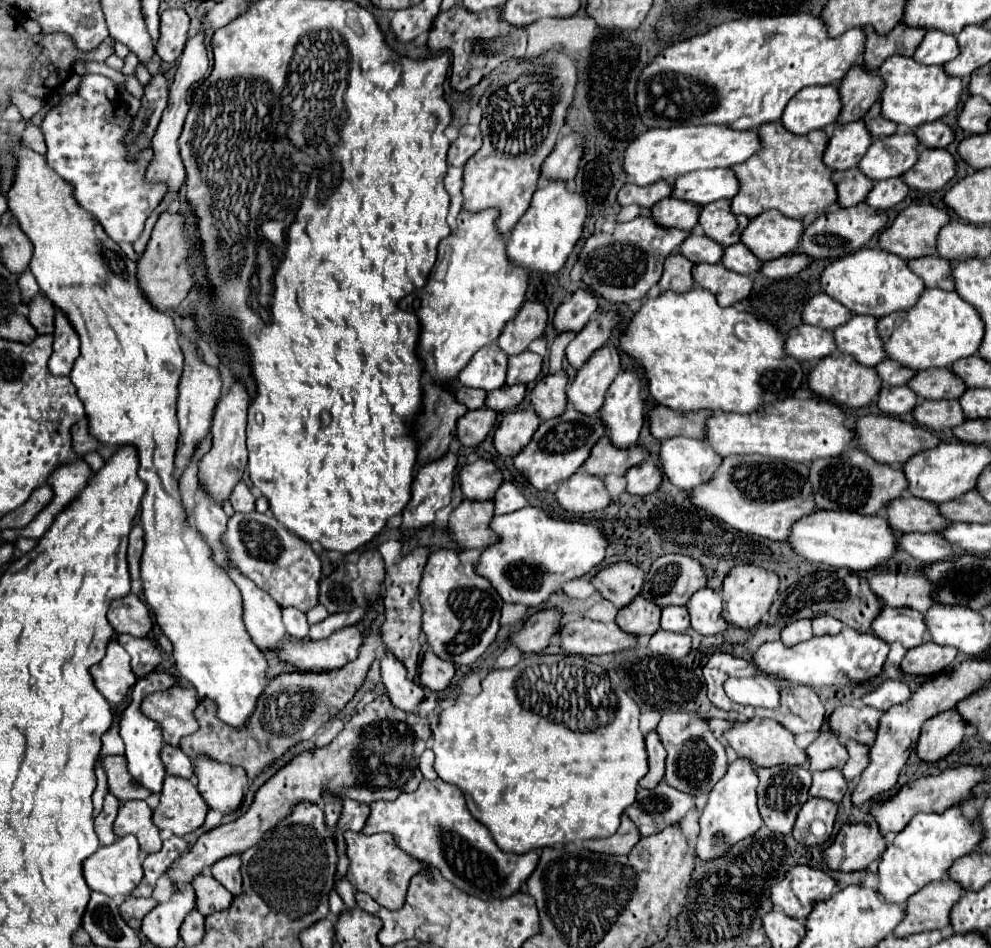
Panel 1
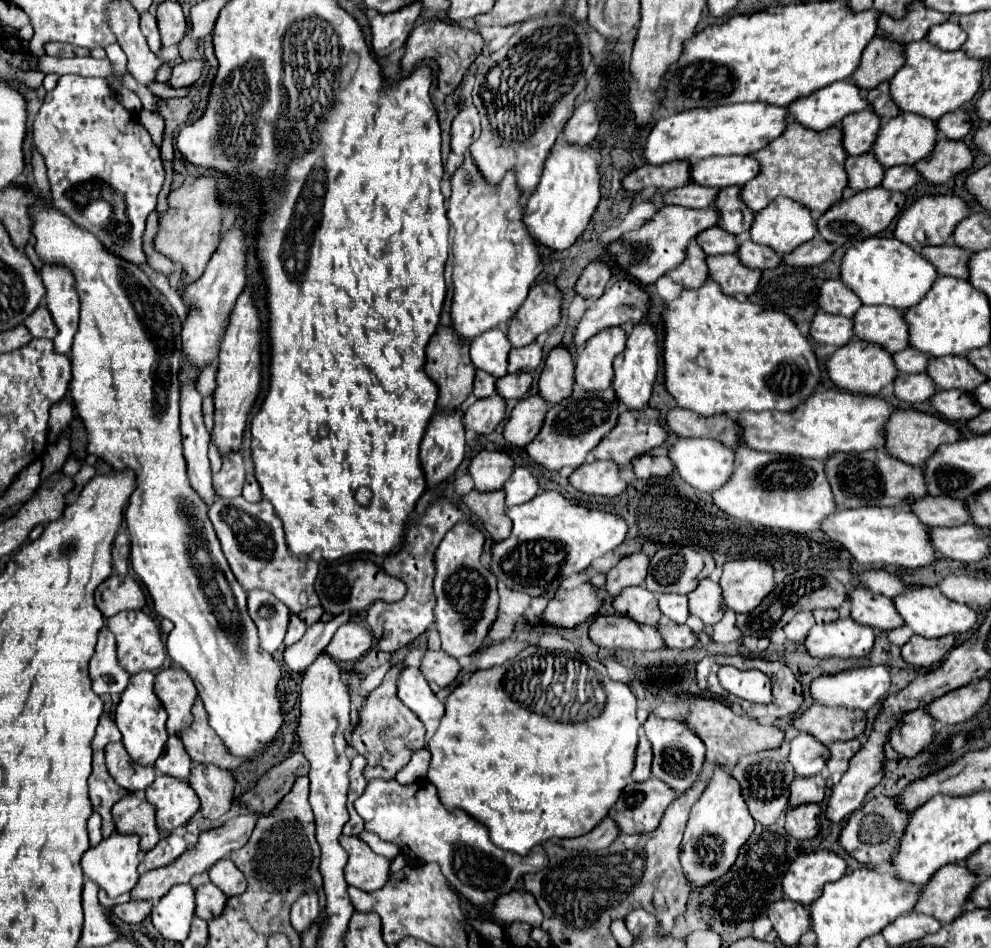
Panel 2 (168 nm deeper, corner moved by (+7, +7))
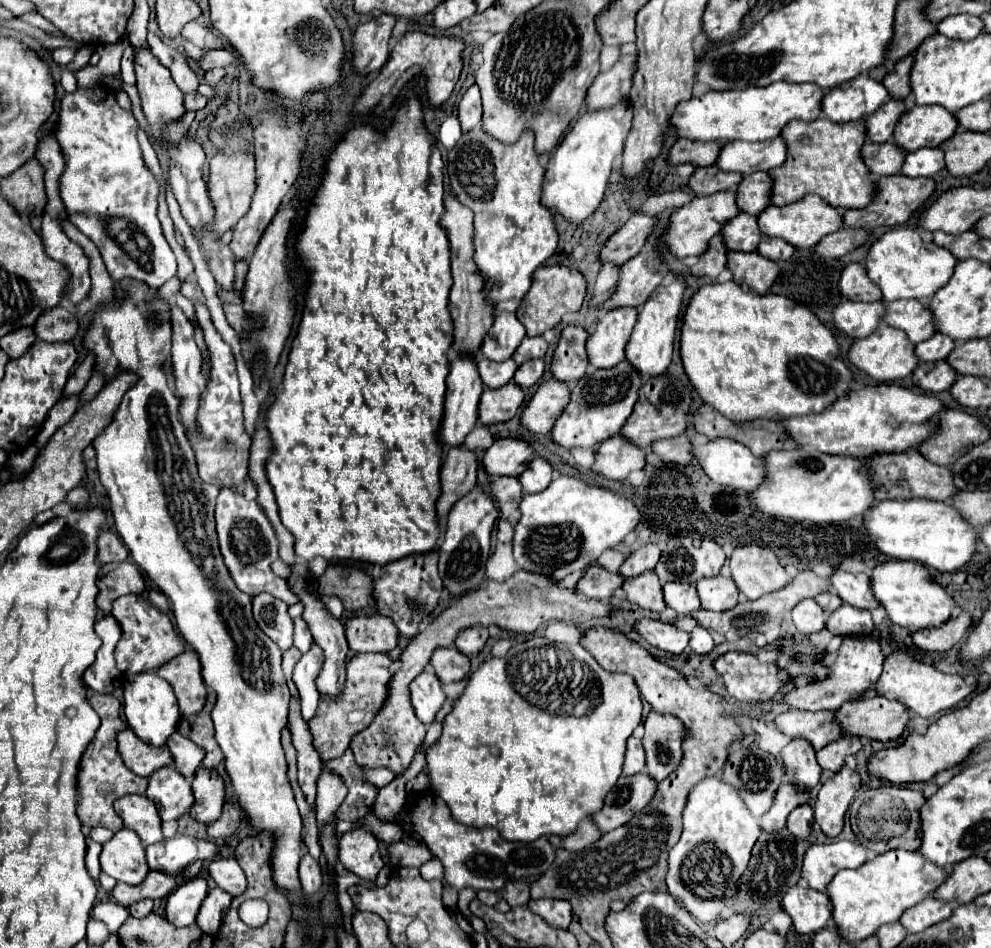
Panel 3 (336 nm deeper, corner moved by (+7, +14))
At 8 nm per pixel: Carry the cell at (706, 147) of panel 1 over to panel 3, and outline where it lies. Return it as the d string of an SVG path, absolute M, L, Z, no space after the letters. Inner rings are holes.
M777 81L775 85L767 85L763 89L709 91L701 97L679 103L669 119L669 125L679 139L691 141L767 141L777 137L781 127L791 119L817 119L821 115L821 97L823 91L815 85L791 85L787 81Z

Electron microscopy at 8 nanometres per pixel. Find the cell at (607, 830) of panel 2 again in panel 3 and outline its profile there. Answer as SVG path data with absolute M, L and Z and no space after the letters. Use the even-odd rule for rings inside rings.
M587 819L587 821L583 821L583 825L579 825L579 829L573 835L567 835L567 837L553 837L551 835L549 841L553 847L577 851L577 849L585 849L587 845L599 841L599 837L601 837L599 827L593 823L593 819Z

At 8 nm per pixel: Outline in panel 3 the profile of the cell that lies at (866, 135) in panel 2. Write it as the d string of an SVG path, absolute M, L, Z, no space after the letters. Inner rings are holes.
M885 101L875 113L867 115L865 127L867 127L867 139L873 143L885 143L891 139L891 129L895 127L895 121L899 121L899 113L903 113L905 105L903 101Z

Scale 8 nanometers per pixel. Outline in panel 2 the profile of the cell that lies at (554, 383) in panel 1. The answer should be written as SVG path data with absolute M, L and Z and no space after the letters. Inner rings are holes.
M557 346L549 352L545 368L539 378L539 394L549 404L559 404L559 400L571 396L575 384L575 362L567 346Z

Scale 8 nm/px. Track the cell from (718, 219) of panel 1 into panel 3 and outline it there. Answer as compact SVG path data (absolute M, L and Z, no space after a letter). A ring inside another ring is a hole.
M751 173L737 187L737 207L743 213L757 217L769 205L771 179L767 173Z

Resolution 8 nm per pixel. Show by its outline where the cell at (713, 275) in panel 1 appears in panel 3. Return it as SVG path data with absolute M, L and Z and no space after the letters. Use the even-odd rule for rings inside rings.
M727 253L727 269L733 273L733 281L739 285L747 285L757 293L767 293L779 275L777 263L761 257L759 253Z

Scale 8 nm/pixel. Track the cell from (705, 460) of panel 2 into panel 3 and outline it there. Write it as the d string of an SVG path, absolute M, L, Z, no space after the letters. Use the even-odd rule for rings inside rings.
M709 439L707 443L693 445L691 453L693 453L695 463L717 485L751 491L751 489L755 489L755 485L759 485L759 481L763 481L763 459L755 457L745 445L741 445L733 439Z

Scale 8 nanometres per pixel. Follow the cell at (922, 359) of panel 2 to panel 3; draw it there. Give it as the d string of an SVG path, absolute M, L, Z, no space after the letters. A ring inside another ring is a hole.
M935 333L931 339L915 345L915 355L917 355L919 361L925 361L925 363L927 361L941 361L941 359L947 357L947 351L951 351L953 347L955 347L955 343L949 337Z

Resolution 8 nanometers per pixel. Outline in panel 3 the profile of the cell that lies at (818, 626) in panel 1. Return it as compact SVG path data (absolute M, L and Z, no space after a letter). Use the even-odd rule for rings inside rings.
M827 591L827 593L821 593L819 597L815 597L815 601L819 603L819 607L821 607L827 615L829 615L831 611L835 611L835 609L839 609L839 607L843 605L843 601L841 601L835 593L829 593L829 591Z

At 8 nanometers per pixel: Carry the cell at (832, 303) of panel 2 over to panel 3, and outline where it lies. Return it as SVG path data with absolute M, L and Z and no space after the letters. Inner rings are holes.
M851 263L841 271L837 289L849 301L873 303L873 301L881 301L881 297L883 297L879 293L879 287L871 285L871 281L867 281L867 273L863 273L861 263Z

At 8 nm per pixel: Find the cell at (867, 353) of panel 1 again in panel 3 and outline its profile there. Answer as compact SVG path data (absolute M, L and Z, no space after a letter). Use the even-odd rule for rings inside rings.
M899 299L893 303L885 303L885 313L881 317L881 323L905 331L911 343L921 343L935 335L931 311L917 299L913 301Z

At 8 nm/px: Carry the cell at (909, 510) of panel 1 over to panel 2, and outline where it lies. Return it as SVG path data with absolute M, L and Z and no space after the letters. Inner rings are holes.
M925 496L913 504L913 512L921 518L923 524L931 526L961 526L971 522L971 514L967 510L965 500L955 500L947 496Z

